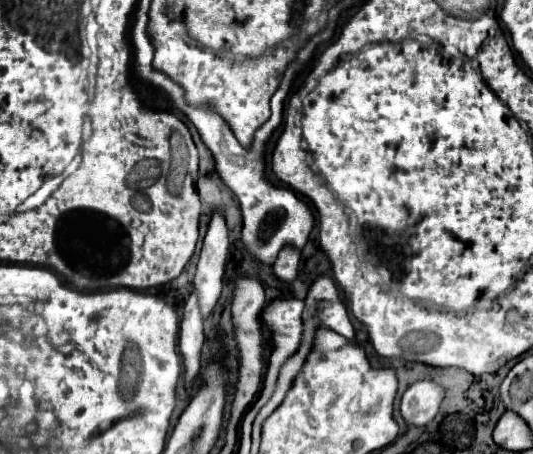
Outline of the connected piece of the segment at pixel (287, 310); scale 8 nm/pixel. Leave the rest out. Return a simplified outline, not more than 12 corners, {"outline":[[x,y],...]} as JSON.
{"outline":[[303,301],[265,307],[275,349],[259,397],[271,397],[283,363],[299,351]]}

